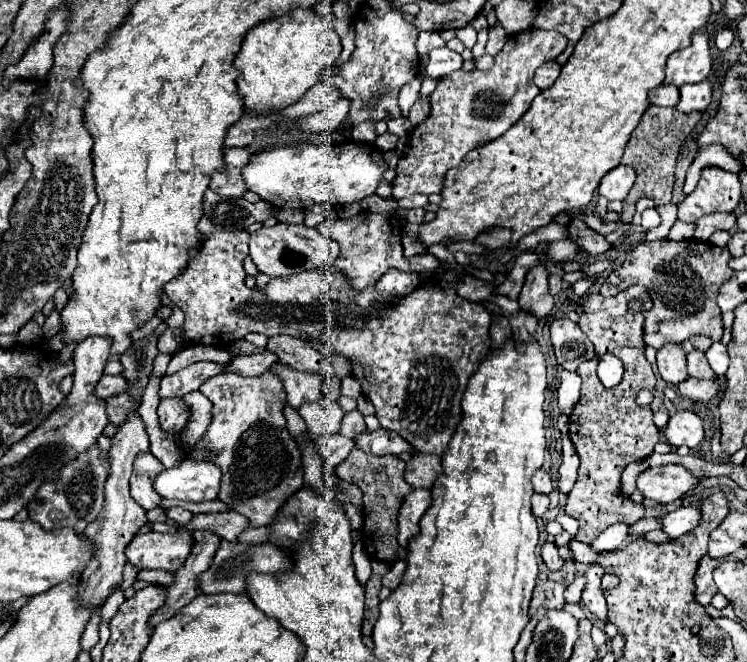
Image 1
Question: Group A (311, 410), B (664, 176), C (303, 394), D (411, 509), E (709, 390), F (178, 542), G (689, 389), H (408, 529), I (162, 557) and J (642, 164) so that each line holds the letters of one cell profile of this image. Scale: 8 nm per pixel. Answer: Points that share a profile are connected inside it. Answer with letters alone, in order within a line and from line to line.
A
B J
C
D H
E G
F I

